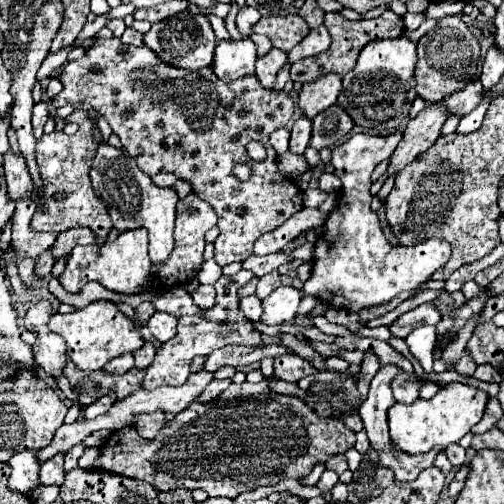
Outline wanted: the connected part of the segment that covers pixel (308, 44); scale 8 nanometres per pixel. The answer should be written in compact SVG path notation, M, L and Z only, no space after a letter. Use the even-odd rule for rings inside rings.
M321 25L317 29L311 29L305 41L301 41L297 47L293 47L293 51L289 51L289 61L295 63L303 57L323 53L325 49L329 49L329 31L325 25Z

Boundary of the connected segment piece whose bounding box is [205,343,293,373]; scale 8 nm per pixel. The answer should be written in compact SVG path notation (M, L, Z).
M269 343L269 345L257 345L257 347L243 347L243 345L229 345L213 351L207 361L205 369L207 371L217 371L223 365L231 365L235 369L247 369L247 365L259 363L263 357L281 357L281 355L291 355L293 351L287 349L285 345Z

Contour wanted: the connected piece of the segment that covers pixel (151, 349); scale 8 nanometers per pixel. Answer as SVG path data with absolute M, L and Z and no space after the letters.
M145 341L145 345L133 353L135 355L135 365L137 367L149 367L149 363L155 357L155 345L151 341Z

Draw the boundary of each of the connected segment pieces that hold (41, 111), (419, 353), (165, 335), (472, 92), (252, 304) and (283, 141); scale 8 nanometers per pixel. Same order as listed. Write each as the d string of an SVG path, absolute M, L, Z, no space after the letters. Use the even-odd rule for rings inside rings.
M39 101L39 103L35 105L35 109L33 109L33 131L35 131L35 137L37 137L37 139L43 135L43 125L45 125L45 121L47 121L47 117L49 117L47 107L49 107L49 103Z
M417 327L413 333L405 337L409 351L421 363L421 367L431 373L433 371L433 343L435 343L435 327Z
M157 311L157 313L147 321L147 327L149 327L149 331L153 333L155 339L159 339L159 341L169 341L169 339L175 337L175 333L177 333L177 317L171 315L171 313Z
M473 79L465 85L463 91L455 91L449 99L447 99L447 105L449 105L449 113L457 113L457 115L467 115L469 111L473 111L479 101L483 99L483 91L481 91L481 81L479 79Z
M249 295L249 297L243 297L241 299L241 311L245 313L245 317L249 321L259 321L261 317L261 311L263 311L263 305L261 305L261 299L257 295Z
M277 129L271 133L271 145L277 153L285 153L289 147L289 131L287 129Z

